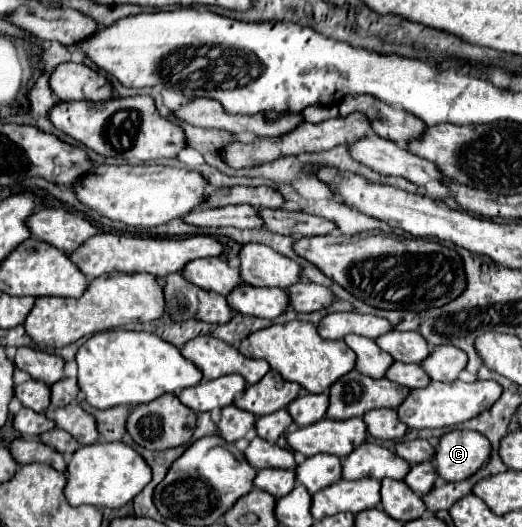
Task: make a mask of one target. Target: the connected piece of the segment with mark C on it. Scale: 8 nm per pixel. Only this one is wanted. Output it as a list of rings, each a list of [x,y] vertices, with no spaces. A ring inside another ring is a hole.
[[[452,430],[438,438],[432,464],[446,482],[458,482],[474,474],[490,456],[486,436],[474,430]]]

